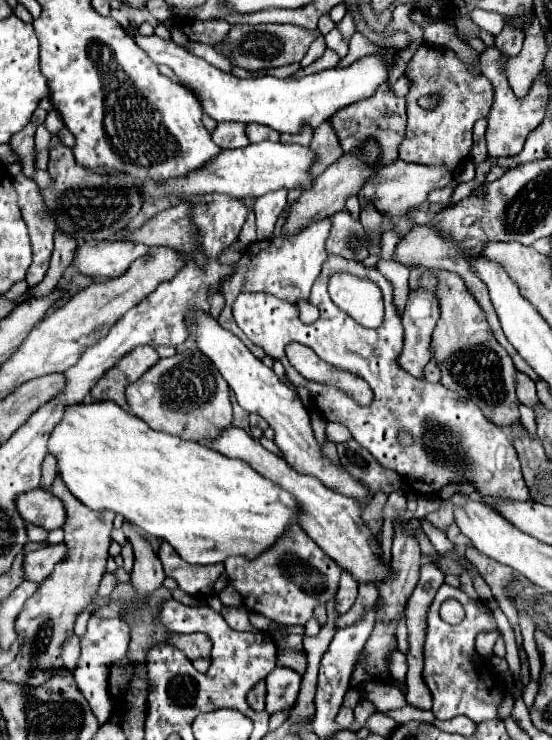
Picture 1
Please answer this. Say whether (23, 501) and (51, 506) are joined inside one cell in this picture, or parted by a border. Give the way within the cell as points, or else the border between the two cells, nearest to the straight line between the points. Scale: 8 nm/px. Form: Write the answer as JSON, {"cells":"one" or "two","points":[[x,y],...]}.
{"cells":"one","points":[[37,499]]}

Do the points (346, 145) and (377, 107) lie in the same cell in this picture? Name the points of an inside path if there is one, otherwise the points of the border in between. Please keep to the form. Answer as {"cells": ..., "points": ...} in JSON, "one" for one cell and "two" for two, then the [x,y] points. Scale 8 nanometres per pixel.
{"cells":"one","points":[[369,130]]}

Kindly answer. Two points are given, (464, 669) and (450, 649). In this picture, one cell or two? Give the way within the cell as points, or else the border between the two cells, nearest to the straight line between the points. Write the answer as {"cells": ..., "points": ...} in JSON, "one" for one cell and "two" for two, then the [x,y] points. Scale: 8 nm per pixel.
{"cells":"one","points":[[459,659]]}

